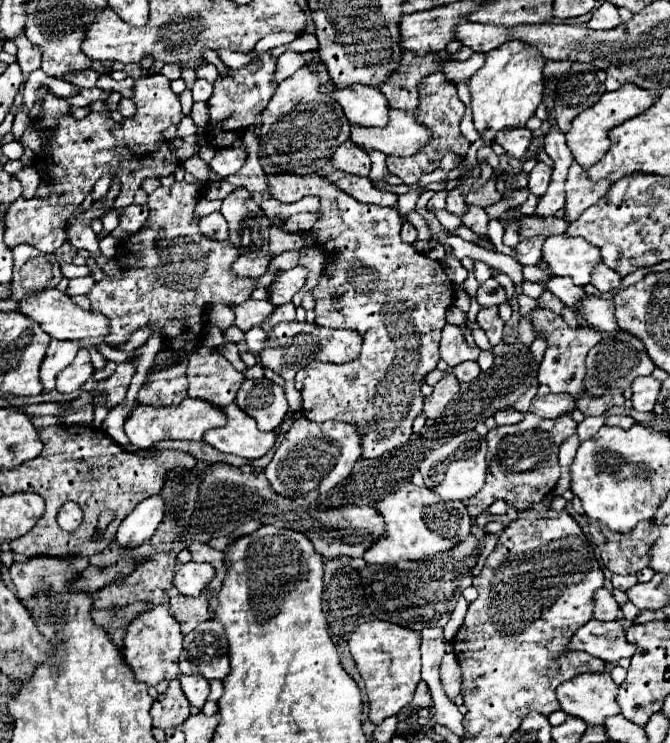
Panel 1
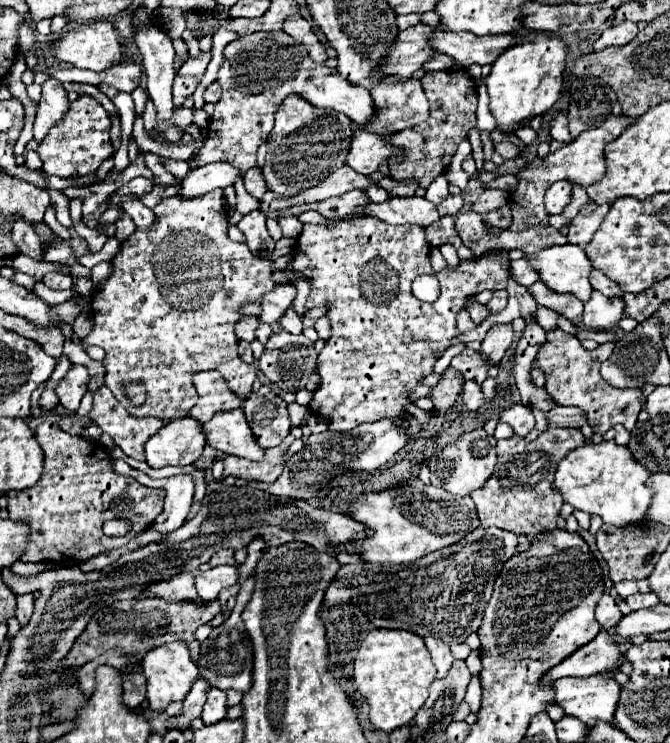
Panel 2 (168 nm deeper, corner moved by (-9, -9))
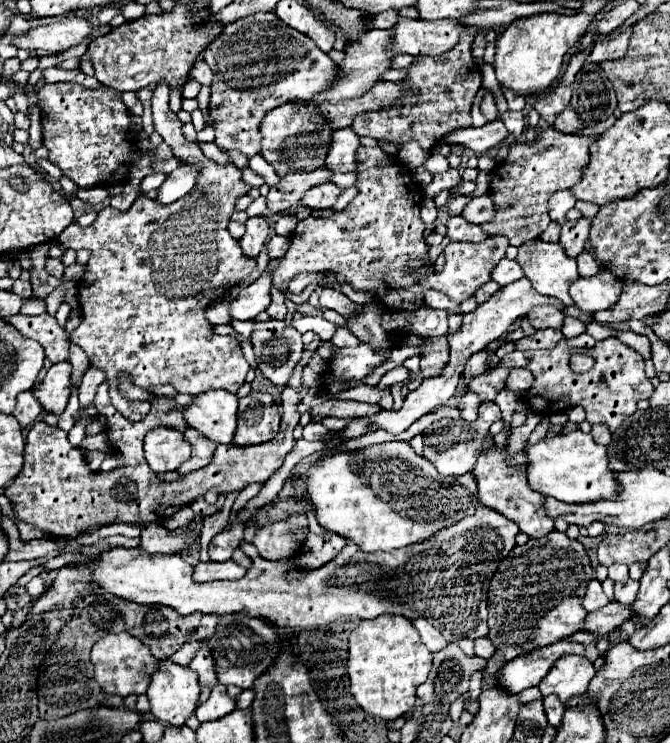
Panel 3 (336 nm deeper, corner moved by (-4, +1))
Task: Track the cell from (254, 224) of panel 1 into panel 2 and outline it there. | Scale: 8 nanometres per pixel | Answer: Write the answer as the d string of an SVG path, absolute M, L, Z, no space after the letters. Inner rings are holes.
M260 210L246 214L240 220L238 228L244 232L246 244L252 254L256 254L256 258L270 258L270 254L274 252L274 240L266 230L266 216Z

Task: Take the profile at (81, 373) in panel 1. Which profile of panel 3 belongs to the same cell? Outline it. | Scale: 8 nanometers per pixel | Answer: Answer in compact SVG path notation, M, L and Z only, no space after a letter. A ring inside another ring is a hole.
M65 360L61 364L53 364L47 370L43 384L39 384L39 388L33 390L33 394L43 404L43 408L47 412L61 414L67 406L71 388L73 388L73 384L71 384L71 364Z

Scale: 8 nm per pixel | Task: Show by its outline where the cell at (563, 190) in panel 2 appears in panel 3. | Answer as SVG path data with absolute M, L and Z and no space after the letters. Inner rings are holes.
M559 190L549 198L549 216L555 222L565 222L565 214L575 206L575 196L571 190Z

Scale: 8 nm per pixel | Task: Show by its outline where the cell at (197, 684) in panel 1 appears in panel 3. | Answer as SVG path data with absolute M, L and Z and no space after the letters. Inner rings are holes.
M215 684L207 702L203 702L195 714L199 718L199 722L207 722L207 720L217 720L229 712L235 710L235 700L225 692L223 684Z

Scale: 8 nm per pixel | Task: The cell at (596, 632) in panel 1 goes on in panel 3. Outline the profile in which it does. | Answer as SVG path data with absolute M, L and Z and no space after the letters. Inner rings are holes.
M563 640L559 644L551 644L549 648L537 648L535 652L527 652L523 656L517 656L511 660L501 672L499 672L499 684L507 692L519 694L525 688L539 686L543 676L551 670L551 666L569 654L585 656L585 646L573 640Z

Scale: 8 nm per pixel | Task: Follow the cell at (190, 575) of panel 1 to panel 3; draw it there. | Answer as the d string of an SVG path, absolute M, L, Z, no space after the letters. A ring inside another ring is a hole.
M233 560L227 562L199 562L193 572L195 582L209 582L209 580L239 580L245 576L245 568L235 564Z

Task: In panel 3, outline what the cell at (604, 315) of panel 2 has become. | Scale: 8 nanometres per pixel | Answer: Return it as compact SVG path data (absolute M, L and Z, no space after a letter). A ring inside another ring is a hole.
M603 270L599 276L579 278L571 286L571 298L579 310L593 314L611 308L619 300L621 286L623 282L617 276Z

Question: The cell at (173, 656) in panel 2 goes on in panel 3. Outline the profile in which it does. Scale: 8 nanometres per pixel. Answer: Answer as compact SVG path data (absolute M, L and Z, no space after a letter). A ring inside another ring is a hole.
M171 658L159 660L159 666L151 674L151 684L147 688L147 698L151 702L151 714L157 720L169 722L171 726L183 726L185 720L195 712L199 694L201 694L201 690L199 690L199 684L197 684L195 670L191 670L189 666L175 664Z

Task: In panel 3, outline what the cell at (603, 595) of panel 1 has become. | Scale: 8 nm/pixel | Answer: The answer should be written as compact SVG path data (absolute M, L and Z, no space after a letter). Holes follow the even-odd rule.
M591 580L589 586L587 586L587 594L585 594L585 598L583 598L583 608L585 608L587 612L595 612L595 610L603 608L607 602L609 602L609 600L607 600L603 588L601 588L601 582L599 582L599 580Z

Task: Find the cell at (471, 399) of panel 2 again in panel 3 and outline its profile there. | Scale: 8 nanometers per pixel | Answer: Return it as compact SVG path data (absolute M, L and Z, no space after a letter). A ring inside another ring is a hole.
M467 390L463 396L461 396L461 400L459 400L459 406L457 406L459 410L461 410L461 416L465 418L465 420L469 420L469 422L473 422L475 418L477 418L477 408L479 408L479 398L471 392L471 390Z

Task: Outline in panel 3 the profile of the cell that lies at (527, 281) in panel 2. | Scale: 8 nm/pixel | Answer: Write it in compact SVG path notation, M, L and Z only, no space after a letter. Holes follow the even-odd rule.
M503 258L503 260L495 266L491 278L493 278L499 286L507 286L507 284L523 278L523 270L519 268L519 262L517 262L517 260Z

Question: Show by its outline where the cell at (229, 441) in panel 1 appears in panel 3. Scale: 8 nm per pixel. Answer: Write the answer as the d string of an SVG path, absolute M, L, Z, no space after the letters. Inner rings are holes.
M207 390L185 408L185 420L209 440L231 444L237 428L237 400L227 390Z

